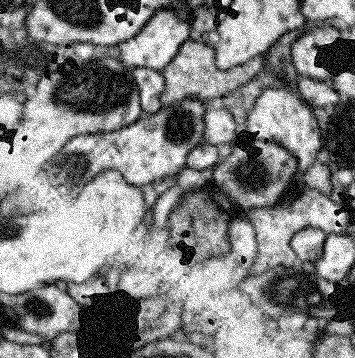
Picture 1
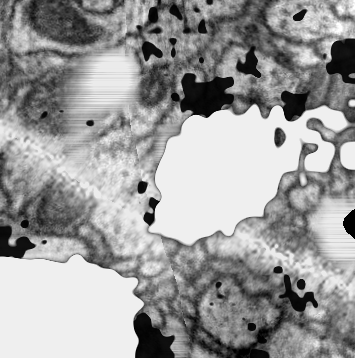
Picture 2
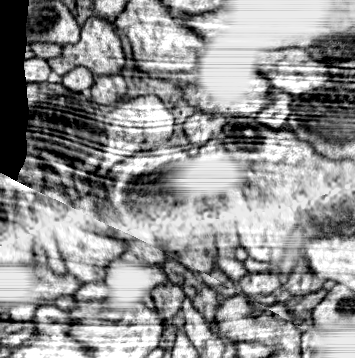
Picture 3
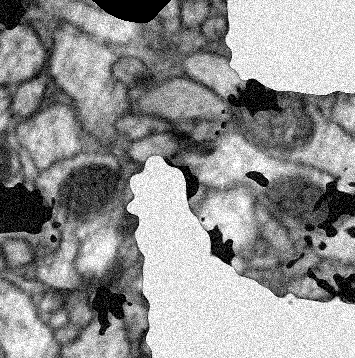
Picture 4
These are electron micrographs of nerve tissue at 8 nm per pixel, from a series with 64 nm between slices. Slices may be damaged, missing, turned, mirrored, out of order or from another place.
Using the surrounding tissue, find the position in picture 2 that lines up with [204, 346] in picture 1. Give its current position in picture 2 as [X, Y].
[191, 310]

